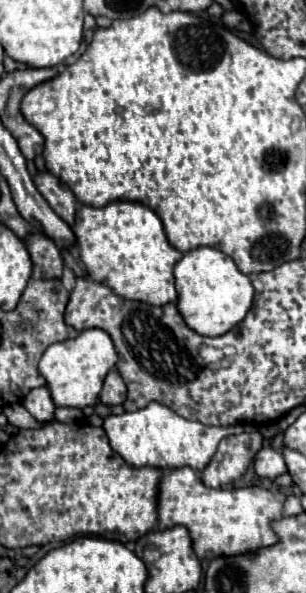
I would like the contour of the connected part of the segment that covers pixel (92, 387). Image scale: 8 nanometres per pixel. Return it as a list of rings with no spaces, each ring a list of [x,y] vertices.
[[[89,328],[79,332],[73,340],[63,340],[51,344],[39,360],[39,372],[47,380],[47,388],[51,390],[53,402],[57,406],[69,408],[85,408],[97,402],[103,380],[107,372],[111,372],[117,364],[117,350],[113,348],[113,340],[101,328]]]

